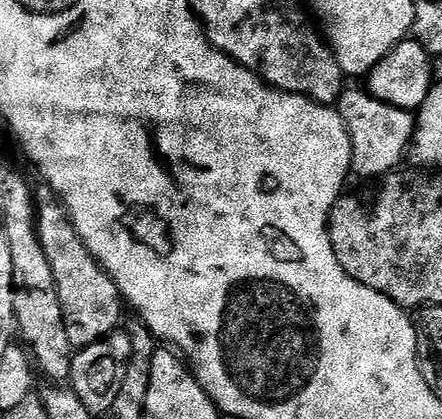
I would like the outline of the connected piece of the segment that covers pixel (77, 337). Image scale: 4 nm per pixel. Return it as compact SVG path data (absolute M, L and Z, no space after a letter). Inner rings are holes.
M40 185L40 188L35 188L34 198L36 233L54 275L66 337L73 348L89 347L121 326L120 314L126 311L126 304L118 285L114 285L90 249L86 249L82 237L78 237L72 218L52 190L47 185Z

